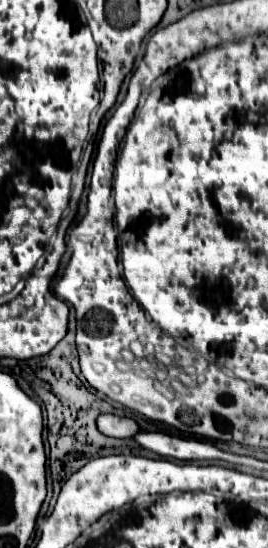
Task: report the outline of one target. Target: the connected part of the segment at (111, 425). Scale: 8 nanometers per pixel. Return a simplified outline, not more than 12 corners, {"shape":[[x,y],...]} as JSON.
{"shape":[[101,414],[97,426],[105,436],[133,438],[141,432],[133,418]]}

